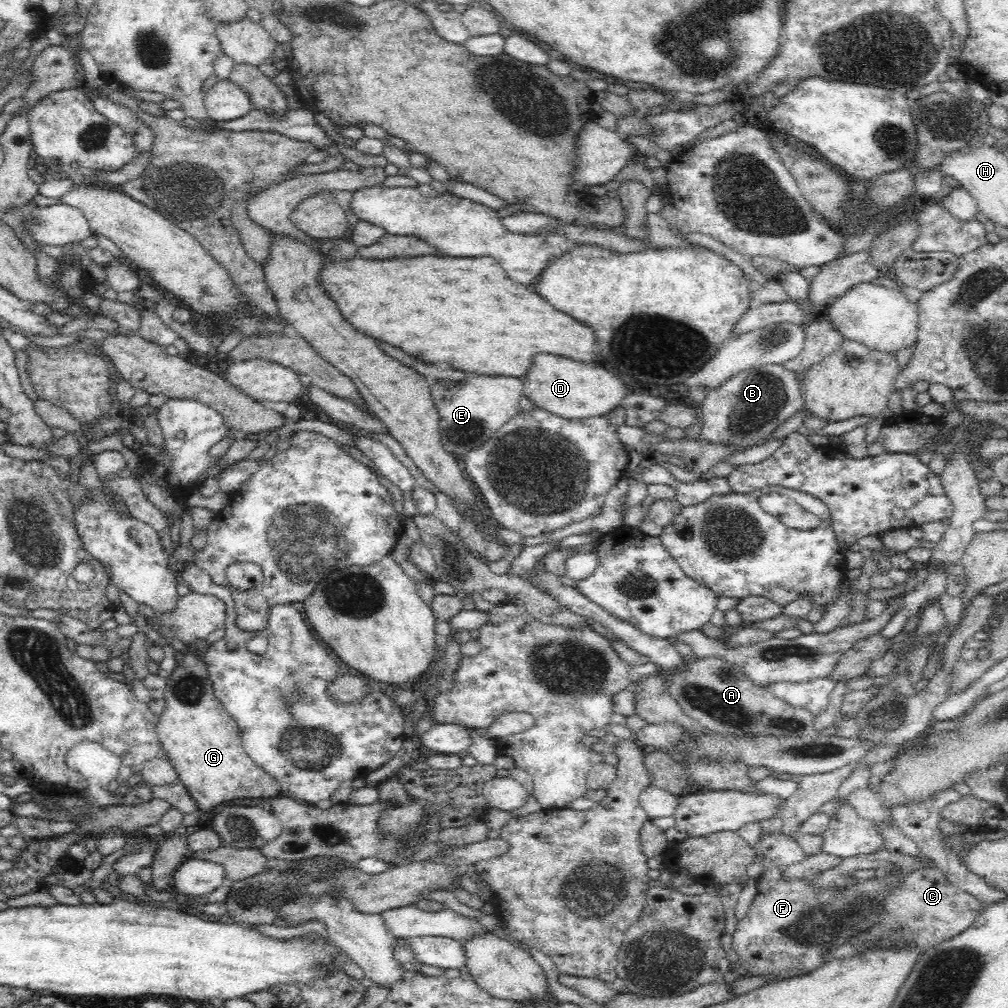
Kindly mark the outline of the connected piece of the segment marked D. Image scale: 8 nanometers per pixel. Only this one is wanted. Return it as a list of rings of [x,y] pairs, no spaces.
[[[538,354],[534,358],[523,388],[523,395],[530,398],[538,408],[568,419],[603,416],[620,406],[626,394],[628,390],[622,380],[604,368],[594,368],[594,364],[582,364],[554,354]]]

